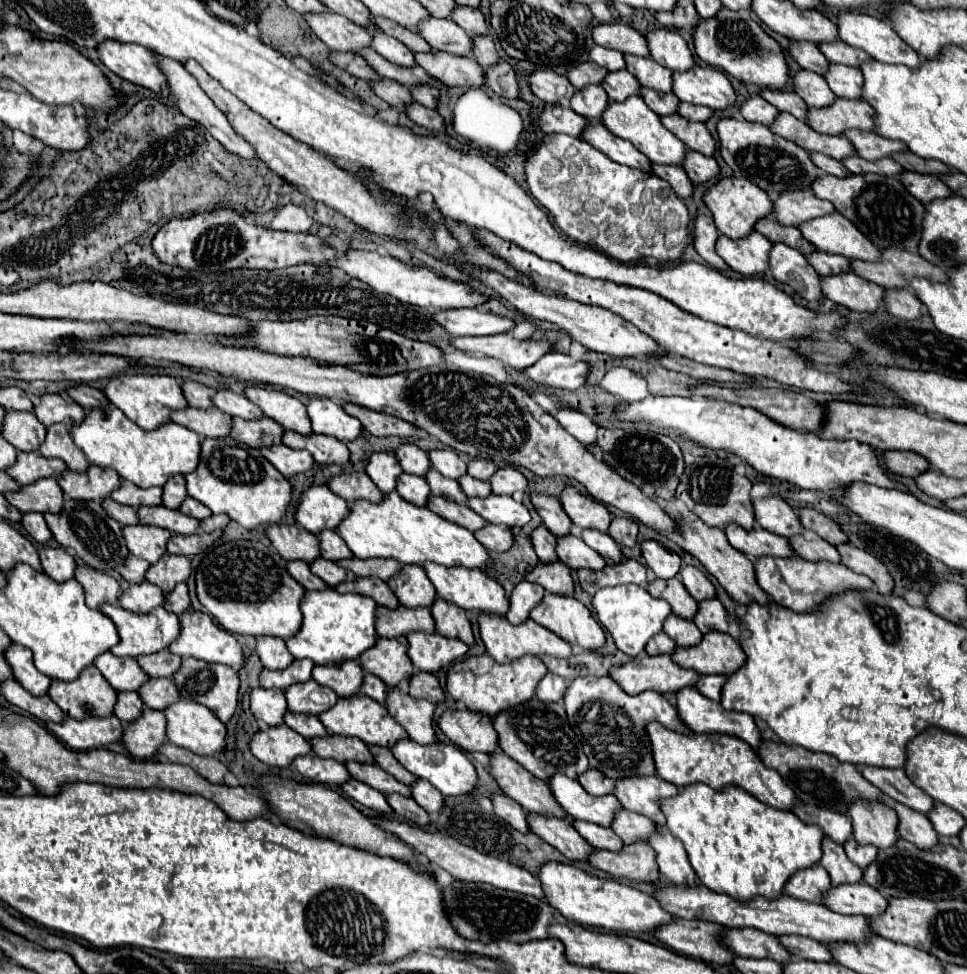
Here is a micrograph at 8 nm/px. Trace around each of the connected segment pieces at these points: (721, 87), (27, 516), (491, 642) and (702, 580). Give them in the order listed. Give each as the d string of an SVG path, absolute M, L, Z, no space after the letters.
M694 65L688 71L672 73L672 93L686 103L724 109L736 103L734 89L726 75L714 67Z
M22 513L22 527L30 533L30 537L34 537L38 543L46 543L52 533L42 517L42 513Z
M482 613L478 617L478 627L480 627L480 637L486 645L486 651L498 661L498 663L506 663L506 661L514 661L522 655L554 655L558 659L566 659L572 655L570 643L566 643L562 637L558 637L556 633L552 633L550 629L538 625L536 621L528 619L520 625L512 625L506 617L502 615L486 615Z
M684 565L684 567L680 569L680 579L682 579L684 587L688 589L688 593L690 593L696 601L716 597L716 591L714 591L712 581L710 581L710 579L706 577L706 573L702 573L700 569L696 569L696 567L692 567L692 565Z

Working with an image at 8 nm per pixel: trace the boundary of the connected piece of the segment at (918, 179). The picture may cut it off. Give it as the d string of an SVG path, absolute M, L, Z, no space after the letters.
M902 171L898 175L898 179L902 181L902 185L910 191L910 195L914 195L918 201L922 201L924 205L930 203L932 199L942 199L942 197L950 197L950 189L942 183L940 177L936 175L920 175L920 173L910 173L910 171Z

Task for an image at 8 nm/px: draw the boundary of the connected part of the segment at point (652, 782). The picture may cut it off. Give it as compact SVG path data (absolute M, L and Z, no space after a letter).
M658 775L622 777L622 779L616 779L616 787L614 787L614 797L618 797L624 809L642 813L654 823L664 823L658 799L664 799L676 793L678 793L678 787L660 779Z

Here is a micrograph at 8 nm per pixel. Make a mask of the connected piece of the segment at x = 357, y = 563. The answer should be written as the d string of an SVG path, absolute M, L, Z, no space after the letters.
M350 557L350 559L342 559L338 561L340 567L352 571L356 577L378 577L382 581L388 581L390 577L394 577L402 565L398 565L398 561L386 561L386 559L356 559L356 557Z

